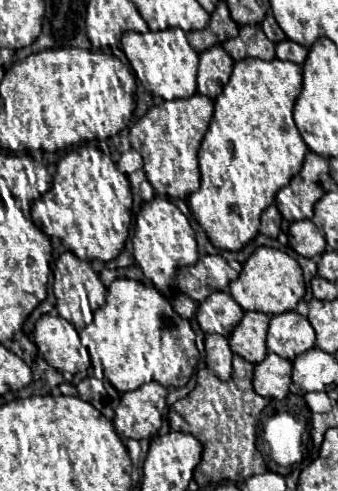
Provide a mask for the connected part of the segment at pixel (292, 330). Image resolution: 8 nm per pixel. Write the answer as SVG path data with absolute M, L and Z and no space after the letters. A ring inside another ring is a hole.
M284 311L272 315L266 337L266 347L270 353L276 353L292 361L296 355L314 347L314 343L316 335L306 317L302 317L296 311Z

